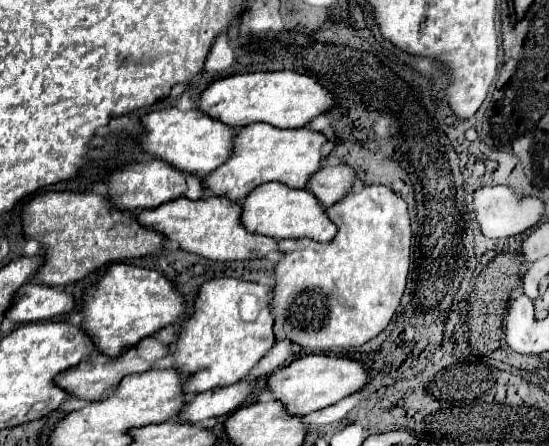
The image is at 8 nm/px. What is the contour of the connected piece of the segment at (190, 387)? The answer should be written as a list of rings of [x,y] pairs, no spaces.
[[[236,278],[206,280],[196,294],[192,312],[182,320],[174,344],[174,370],[182,378],[184,394],[198,394],[236,384],[274,346],[270,302],[272,288]]]

